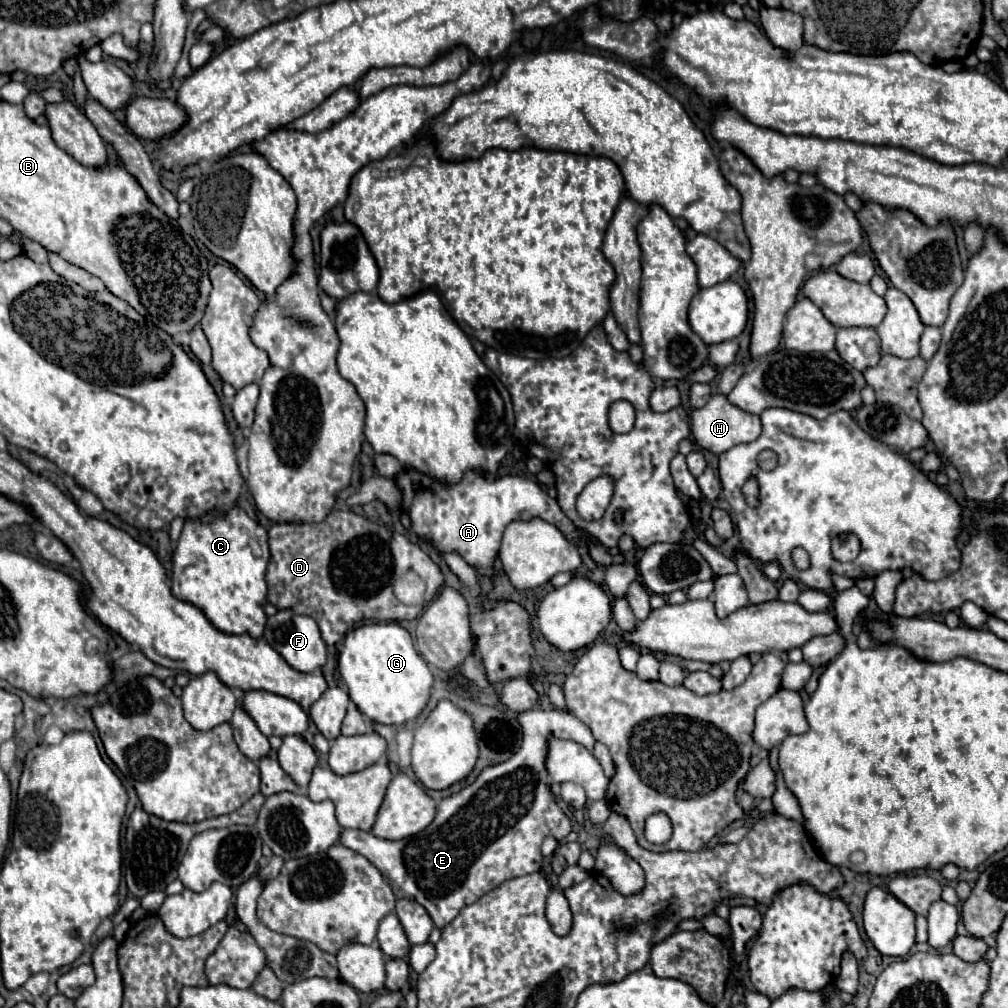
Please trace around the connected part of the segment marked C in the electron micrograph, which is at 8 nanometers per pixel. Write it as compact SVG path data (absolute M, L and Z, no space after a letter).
M234 505L228 511L206 511L184 523L172 557L172 593L180 601L204 611L216 629L234 635L248 633L262 639L266 627L264 575L268 561L268 531L250 519L244 509Z

